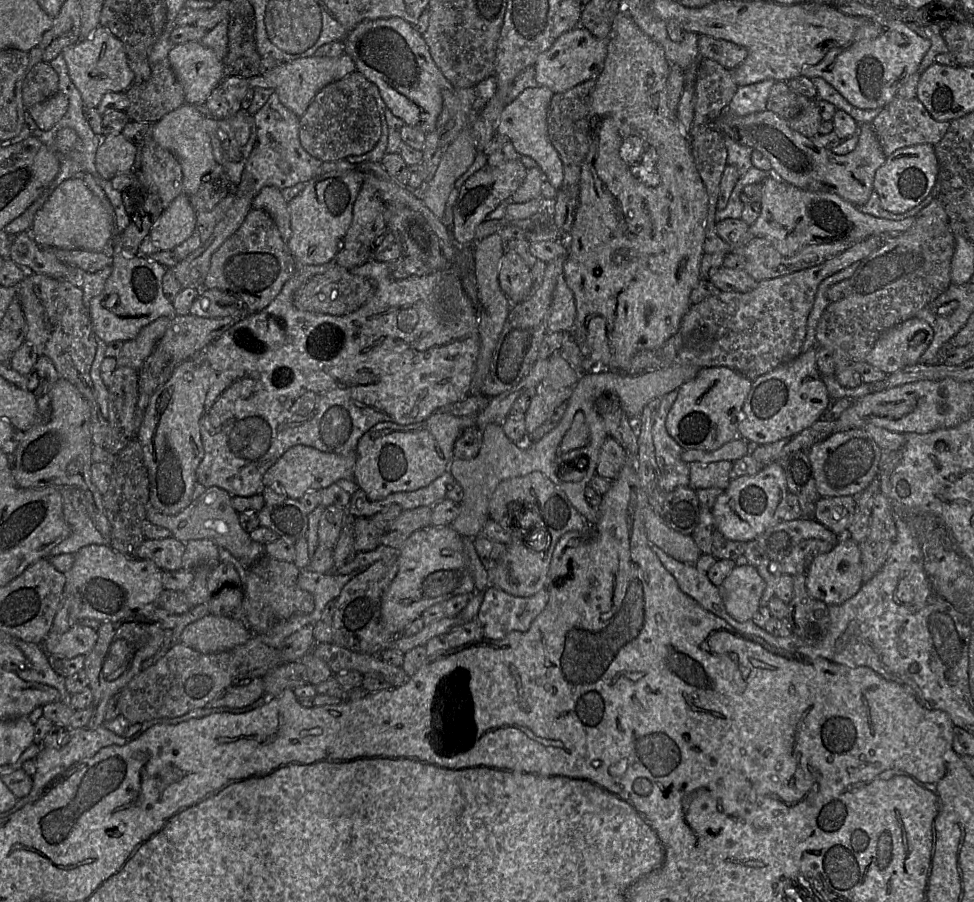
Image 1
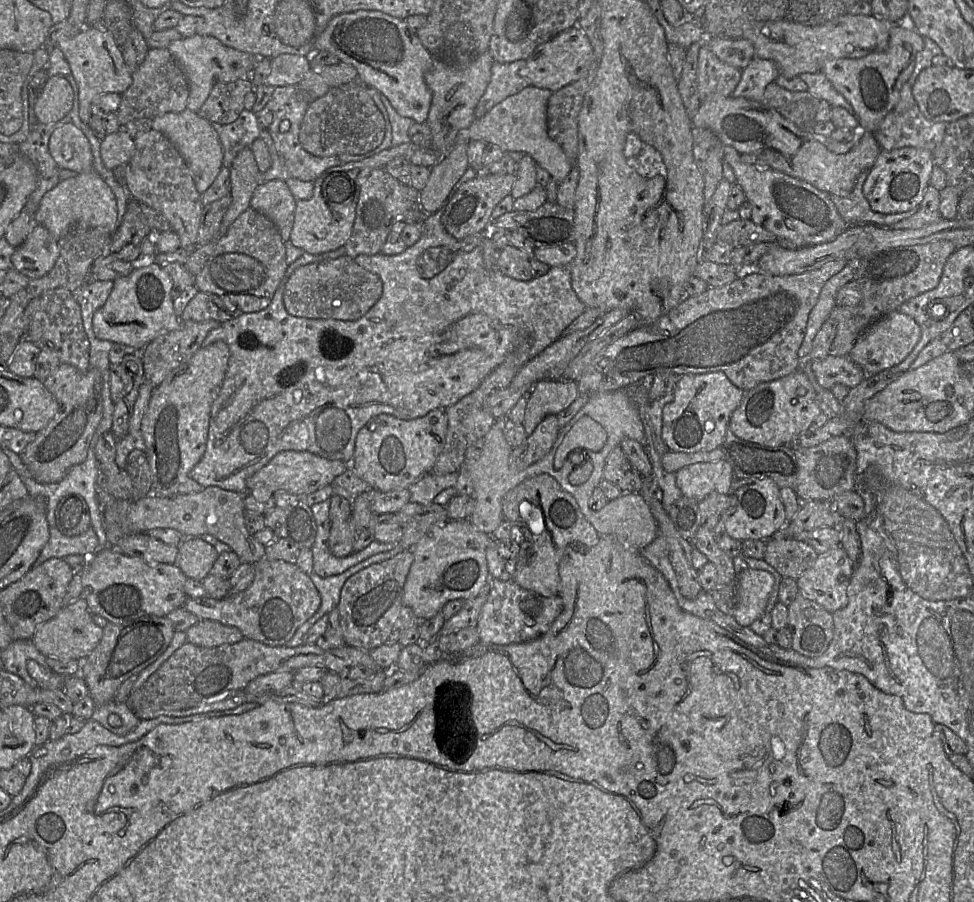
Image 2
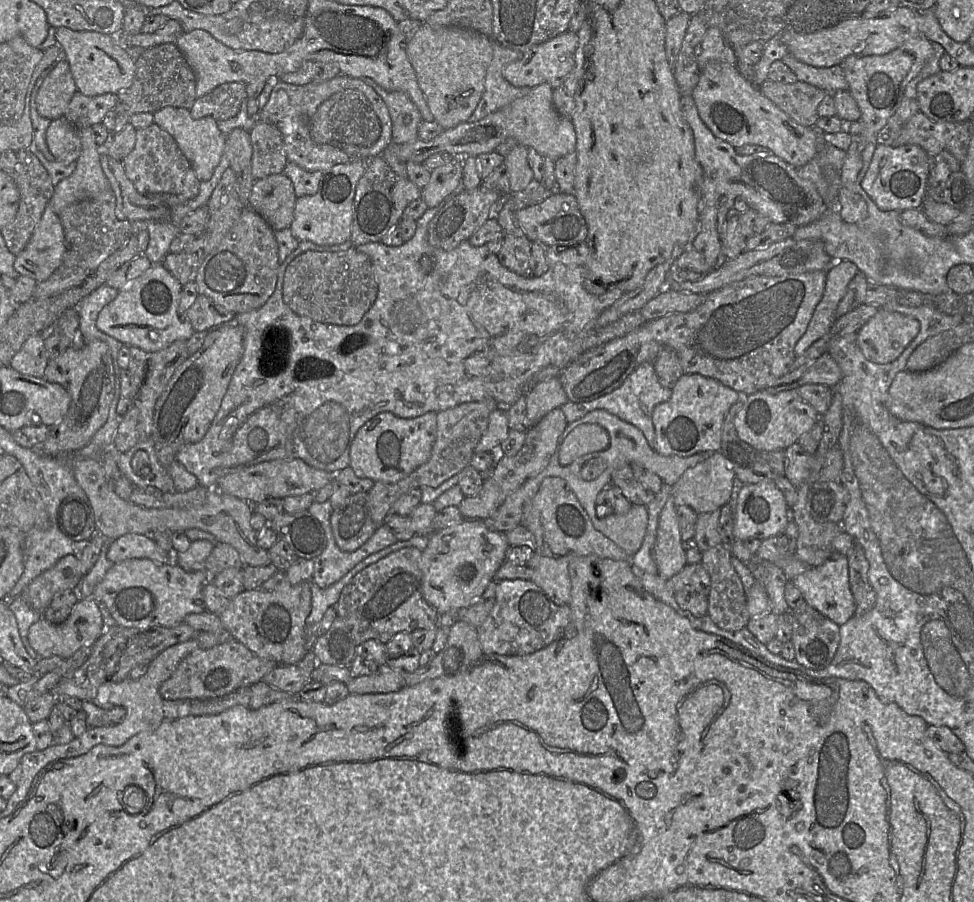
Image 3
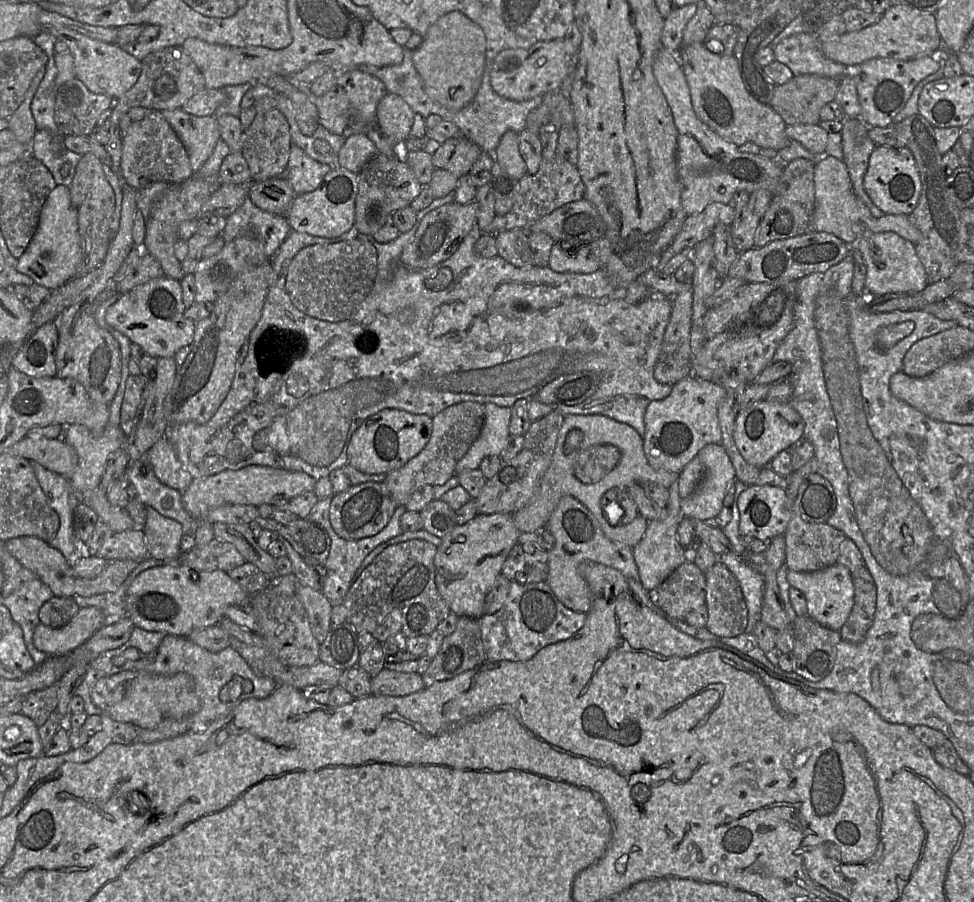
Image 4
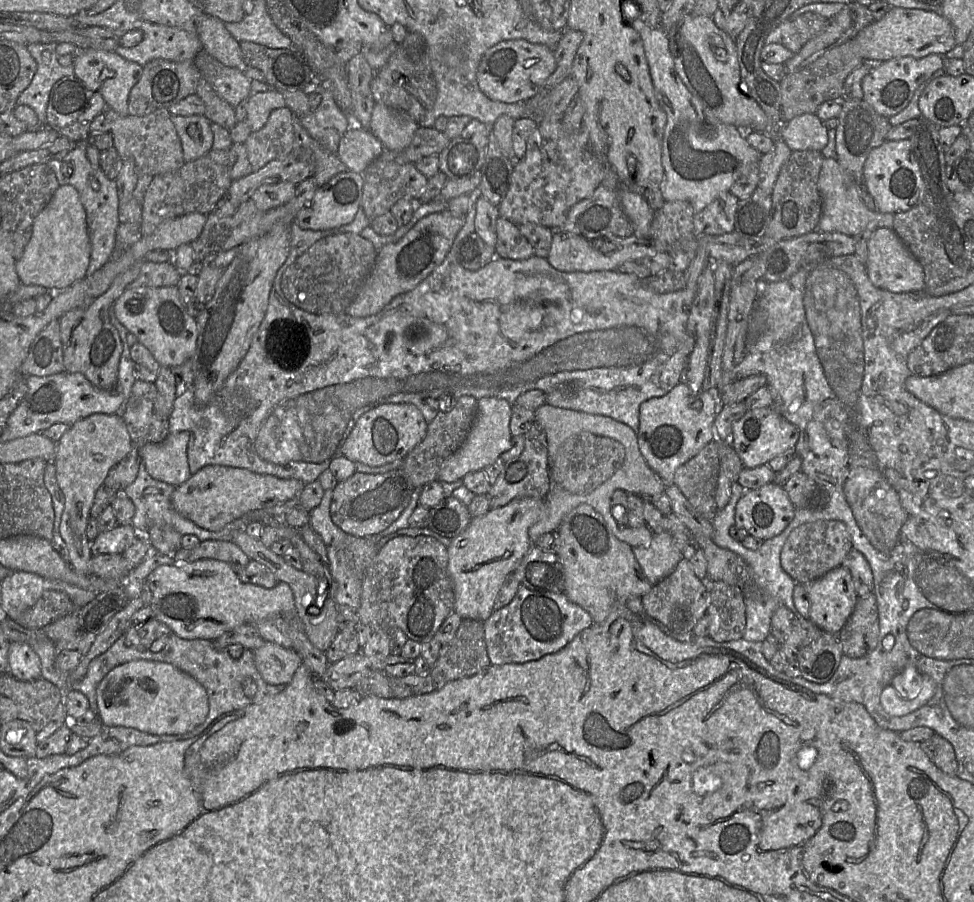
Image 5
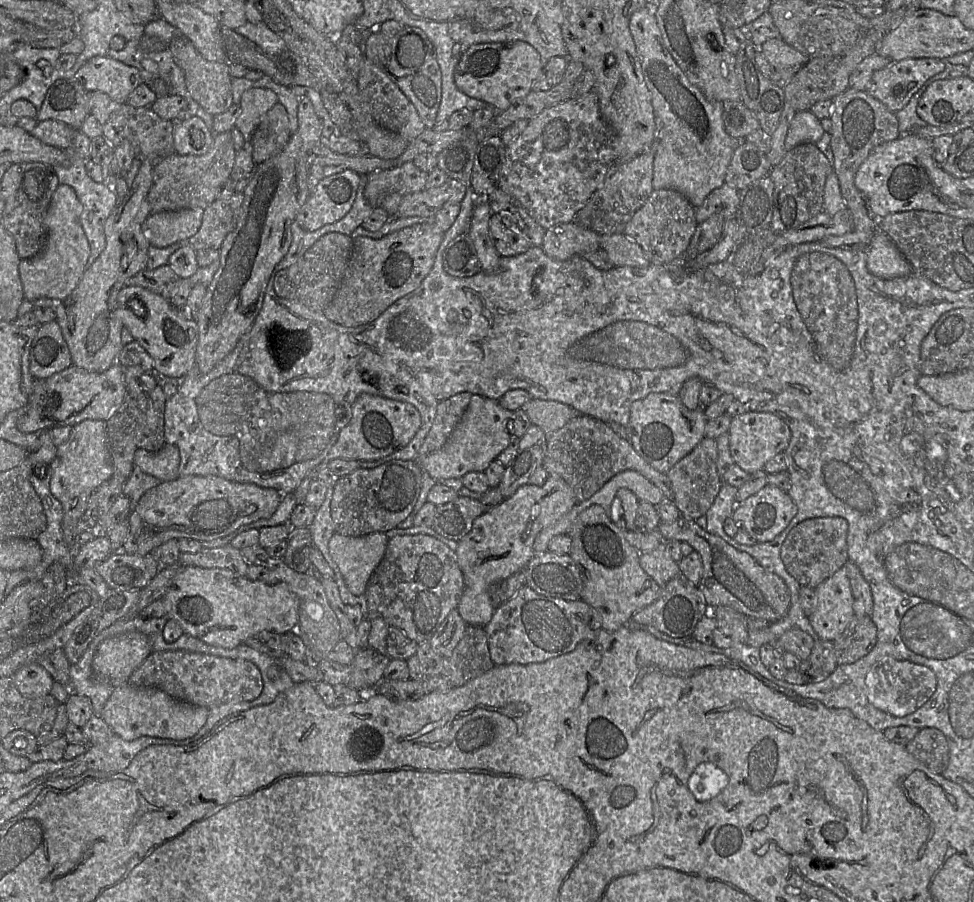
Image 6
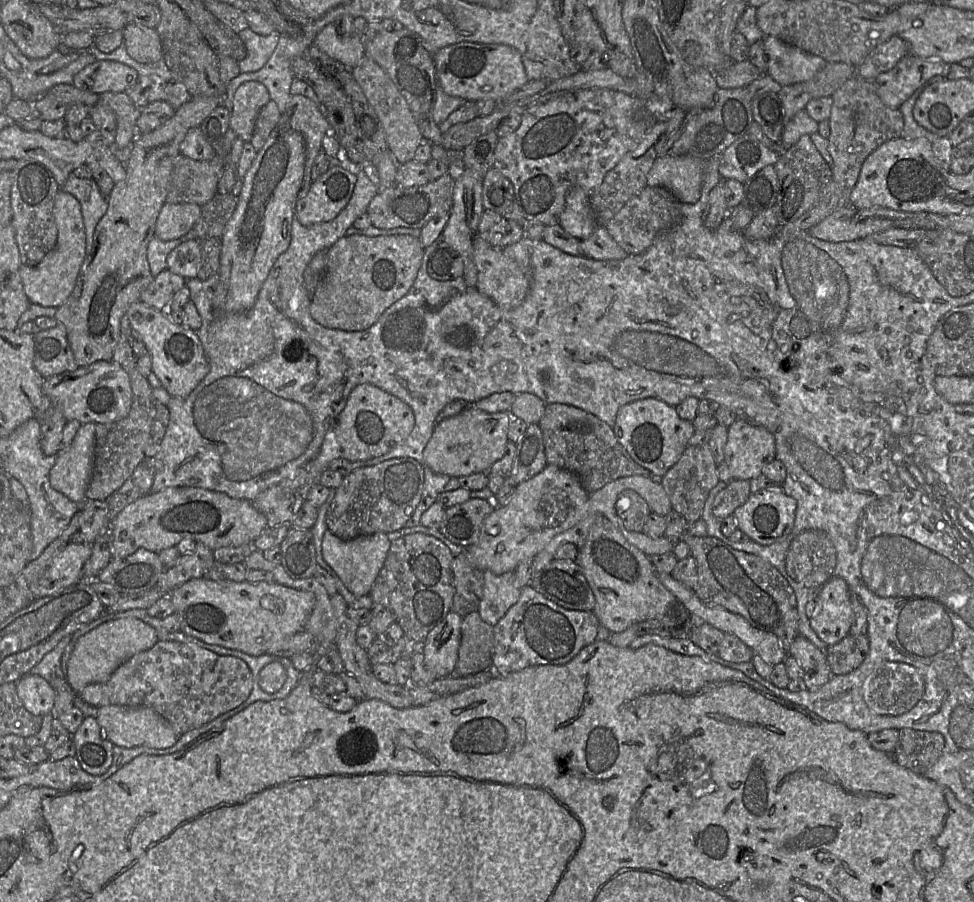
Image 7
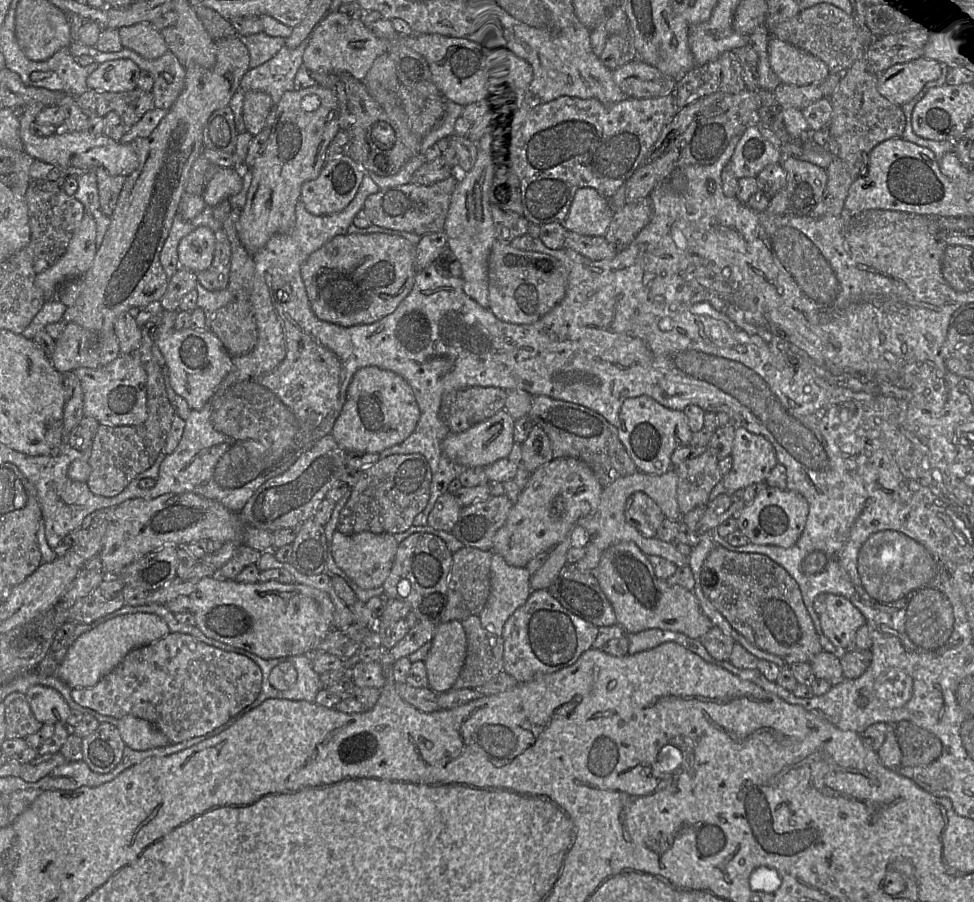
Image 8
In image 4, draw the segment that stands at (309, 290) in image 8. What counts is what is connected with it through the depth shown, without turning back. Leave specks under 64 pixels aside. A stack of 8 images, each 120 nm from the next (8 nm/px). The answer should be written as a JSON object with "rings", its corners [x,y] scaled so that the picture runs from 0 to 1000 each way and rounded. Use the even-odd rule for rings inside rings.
{"rings":[[[488,222],[479,226],[465,223],[436,238],[423,266],[412,280],[413,293],[423,298],[435,298],[460,287],[489,248],[490,233],[491,227]]]}

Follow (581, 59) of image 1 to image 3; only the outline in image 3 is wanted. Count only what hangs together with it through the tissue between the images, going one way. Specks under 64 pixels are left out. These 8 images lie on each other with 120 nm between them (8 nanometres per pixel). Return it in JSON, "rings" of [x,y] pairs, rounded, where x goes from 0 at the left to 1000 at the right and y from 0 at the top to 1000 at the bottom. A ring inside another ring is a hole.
{"rings":[[[582,33],[560,47],[546,51],[536,63],[521,71],[515,79],[516,85],[529,96],[549,96],[557,92],[568,99],[573,98],[590,73],[590,58],[593,52],[593,38]]]}

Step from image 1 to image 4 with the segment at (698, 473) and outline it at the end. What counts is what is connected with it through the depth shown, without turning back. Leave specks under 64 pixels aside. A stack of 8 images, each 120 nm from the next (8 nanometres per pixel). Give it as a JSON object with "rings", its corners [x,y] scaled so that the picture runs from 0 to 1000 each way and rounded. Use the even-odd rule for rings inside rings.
{"rings":[[[740,491],[725,493],[715,507],[724,518],[723,528],[711,547],[699,554],[699,570],[709,576],[734,580],[746,542],[756,532],[755,520]]]}

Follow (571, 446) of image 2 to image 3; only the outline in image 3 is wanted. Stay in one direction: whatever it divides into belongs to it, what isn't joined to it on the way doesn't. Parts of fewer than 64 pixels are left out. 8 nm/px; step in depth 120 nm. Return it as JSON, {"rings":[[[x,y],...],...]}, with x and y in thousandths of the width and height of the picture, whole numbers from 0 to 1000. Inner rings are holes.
{"rings":[[[608,469],[597,470],[579,487],[574,500],[574,513],[581,517],[598,504],[620,499],[624,493],[625,482],[619,473]]]}

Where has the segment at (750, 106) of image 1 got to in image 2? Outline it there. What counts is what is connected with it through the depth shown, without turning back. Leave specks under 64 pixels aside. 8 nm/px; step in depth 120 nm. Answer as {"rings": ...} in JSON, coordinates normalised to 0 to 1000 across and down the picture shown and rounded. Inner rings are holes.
{"rings":[[[777,64],[761,78],[761,89],[753,102],[755,108],[783,113],[786,95],[796,91],[800,78],[793,67]]]}

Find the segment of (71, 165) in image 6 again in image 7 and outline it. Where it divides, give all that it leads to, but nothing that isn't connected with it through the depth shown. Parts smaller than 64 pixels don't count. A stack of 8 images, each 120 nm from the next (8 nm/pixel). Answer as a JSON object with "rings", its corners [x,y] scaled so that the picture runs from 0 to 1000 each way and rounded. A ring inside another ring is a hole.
{"rings":[[[72,192],[63,211],[74,215],[82,225],[88,261],[88,282],[95,275],[95,261],[102,244],[110,234],[111,222],[95,198],[80,197]]]}

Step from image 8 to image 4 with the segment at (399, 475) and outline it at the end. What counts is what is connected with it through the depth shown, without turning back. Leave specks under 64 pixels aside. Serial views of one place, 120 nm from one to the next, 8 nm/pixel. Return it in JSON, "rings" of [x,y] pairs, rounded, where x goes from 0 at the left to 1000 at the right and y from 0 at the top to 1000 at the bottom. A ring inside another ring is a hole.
{"rings":[[[378,533],[372,537],[360,538],[356,543],[343,548],[338,565],[338,576],[343,589],[355,599],[369,599],[389,591],[400,578],[408,559],[393,534]]]}

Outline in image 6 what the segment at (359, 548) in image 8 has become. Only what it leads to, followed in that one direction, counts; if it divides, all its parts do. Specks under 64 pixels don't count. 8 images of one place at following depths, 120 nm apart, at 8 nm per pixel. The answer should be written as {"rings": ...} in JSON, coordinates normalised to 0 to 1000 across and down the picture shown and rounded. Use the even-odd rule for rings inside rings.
{"rings":[[[394,590],[368,595],[341,593],[337,602],[338,614],[360,659],[369,661],[375,657],[382,634],[395,614],[398,599]]]}

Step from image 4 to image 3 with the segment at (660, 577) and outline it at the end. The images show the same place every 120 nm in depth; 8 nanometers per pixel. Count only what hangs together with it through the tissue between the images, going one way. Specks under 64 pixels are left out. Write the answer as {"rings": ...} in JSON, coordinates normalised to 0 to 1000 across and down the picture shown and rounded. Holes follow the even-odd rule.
{"rings":[[[689,549],[678,569],[674,598],[669,608],[669,619],[676,636],[682,643],[698,634],[705,625],[703,610],[704,603],[699,599],[694,560]]]}

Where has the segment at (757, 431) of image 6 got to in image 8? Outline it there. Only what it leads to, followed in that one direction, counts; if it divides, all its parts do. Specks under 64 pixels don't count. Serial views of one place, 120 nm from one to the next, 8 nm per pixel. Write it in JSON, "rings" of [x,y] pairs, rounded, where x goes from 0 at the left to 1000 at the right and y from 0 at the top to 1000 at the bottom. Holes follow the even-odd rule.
{"rings":[[[762,472],[755,473],[751,521],[741,530],[745,545],[779,534],[785,534],[799,513],[796,498],[782,482],[772,480]]]}

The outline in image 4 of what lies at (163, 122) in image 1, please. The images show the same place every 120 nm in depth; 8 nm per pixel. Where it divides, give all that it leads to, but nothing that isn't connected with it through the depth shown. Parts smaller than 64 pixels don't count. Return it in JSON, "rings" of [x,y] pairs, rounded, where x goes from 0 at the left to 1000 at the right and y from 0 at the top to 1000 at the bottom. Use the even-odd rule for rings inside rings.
{"rings":[[[186,120],[164,123],[187,157],[197,190],[202,192],[227,154],[220,129],[198,129]]]}

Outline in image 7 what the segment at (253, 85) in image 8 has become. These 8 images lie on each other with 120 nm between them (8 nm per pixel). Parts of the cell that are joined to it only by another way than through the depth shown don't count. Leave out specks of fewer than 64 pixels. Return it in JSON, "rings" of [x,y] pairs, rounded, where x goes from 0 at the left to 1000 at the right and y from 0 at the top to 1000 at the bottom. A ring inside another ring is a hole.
{"rings":[[[315,24],[310,30],[309,38],[305,41],[287,39],[285,49],[280,60],[267,78],[258,81],[245,82],[232,94],[232,100],[228,106],[228,116],[237,124],[239,121],[239,109],[241,101],[247,93],[260,90],[266,91],[274,98],[277,111],[281,112],[284,115],[285,121],[290,126],[294,122],[296,114],[300,108],[300,105],[298,104],[298,96],[303,85],[299,76],[299,70],[303,64],[315,61],[316,54],[323,43],[323,41],[320,41],[321,33],[322,31],[317,30],[317,24]]]}

